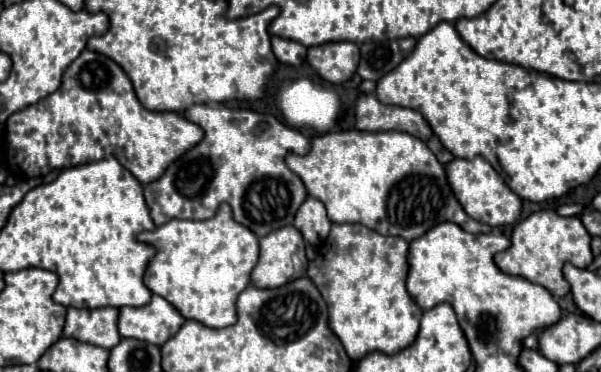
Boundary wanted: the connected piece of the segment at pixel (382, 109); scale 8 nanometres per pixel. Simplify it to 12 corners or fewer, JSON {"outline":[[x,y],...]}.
{"outline":[[356,100],[356,128],[398,130],[426,142],[426,120],[412,108]]}

